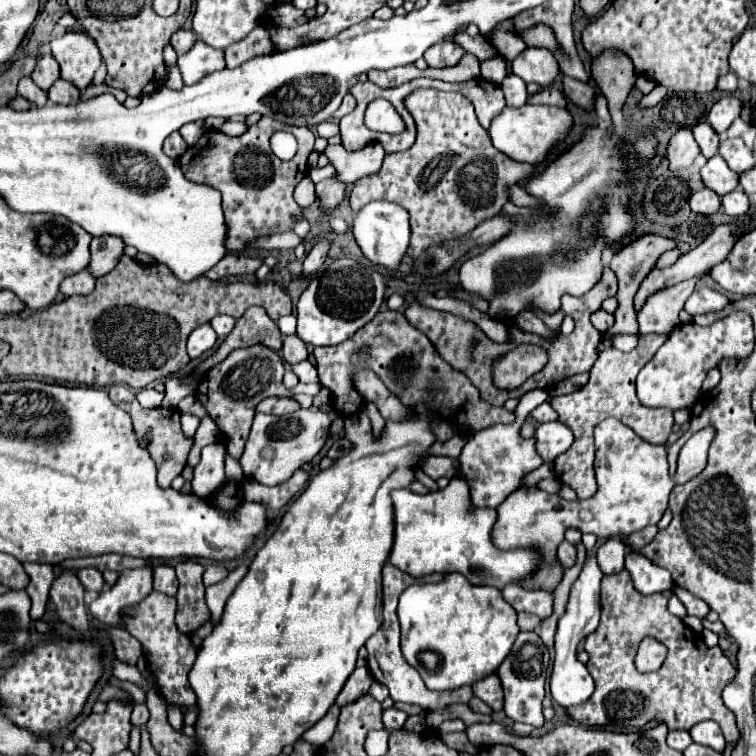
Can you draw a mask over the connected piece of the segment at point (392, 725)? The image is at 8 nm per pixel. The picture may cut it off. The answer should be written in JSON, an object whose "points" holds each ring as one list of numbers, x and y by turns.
{"points":[[389,707,383,711,383,723,385,723,385,729,391,731,391,729,401,729,407,721,407,713,405,711,399,711,395,707]]}

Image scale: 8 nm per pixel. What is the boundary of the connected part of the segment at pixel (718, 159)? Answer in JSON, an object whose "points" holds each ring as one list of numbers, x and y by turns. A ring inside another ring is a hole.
{"points":[[715,155,707,161,707,165,701,169,701,177,703,183,709,189,713,189,719,197,735,191,739,185,739,175,729,169,729,165,721,155]]}

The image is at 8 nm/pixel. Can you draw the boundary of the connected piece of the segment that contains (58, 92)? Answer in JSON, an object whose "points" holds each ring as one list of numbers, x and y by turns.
{"points":[[57,79,55,85,51,85,51,89,47,91,47,97,51,103,77,103,79,101,79,89,75,89,75,85,67,83,65,79]]}

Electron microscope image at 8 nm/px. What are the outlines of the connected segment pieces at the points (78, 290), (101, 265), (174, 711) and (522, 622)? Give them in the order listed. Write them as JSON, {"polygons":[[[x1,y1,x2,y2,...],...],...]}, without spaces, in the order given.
{"polygons":[[[83,269,71,277,65,277,61,281,61,293,65,297,69,295,89,295,95,289,95,277,89,273,89,269]],[[103,235,103,237,93,237,91,241,91,263,89,269,95,277,103,277,109,273,121,259,125,249,125,243,121,237,113,235]],[[167,707,168,721,170,725,177,731,181,731,184,727,183,712,179,707]],[[519,613,519,627,521,627,521,631,535,631,539,623,541,623,541,619,531,615,531,613]]]}

